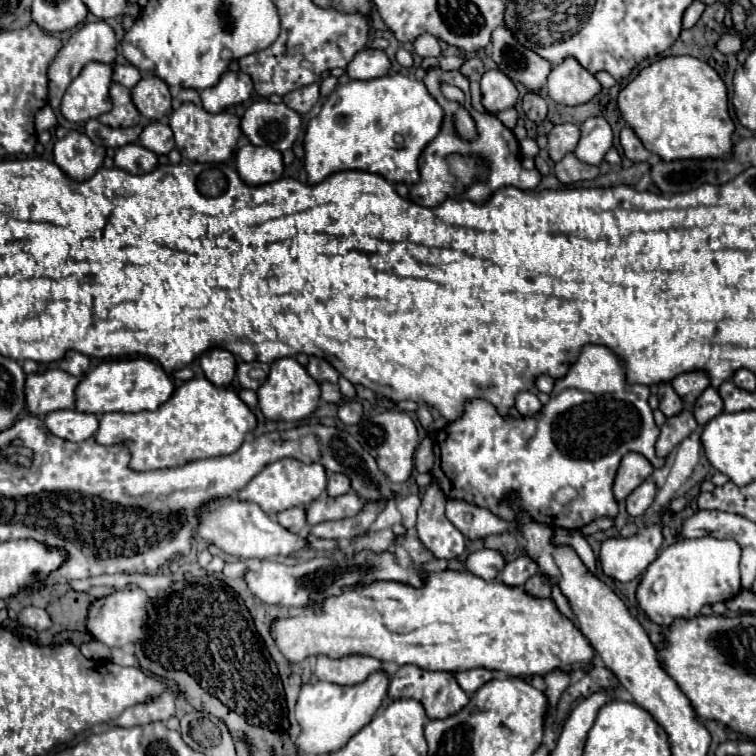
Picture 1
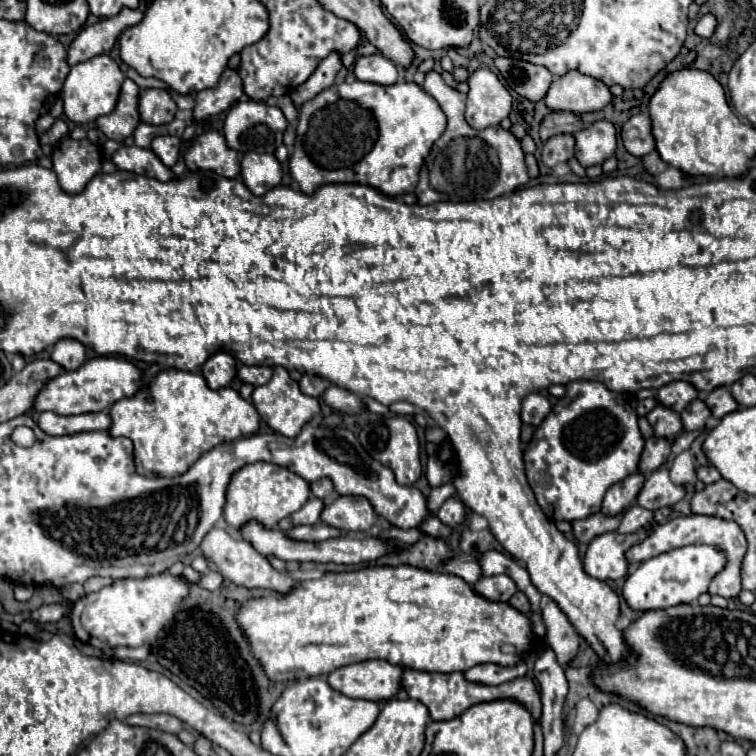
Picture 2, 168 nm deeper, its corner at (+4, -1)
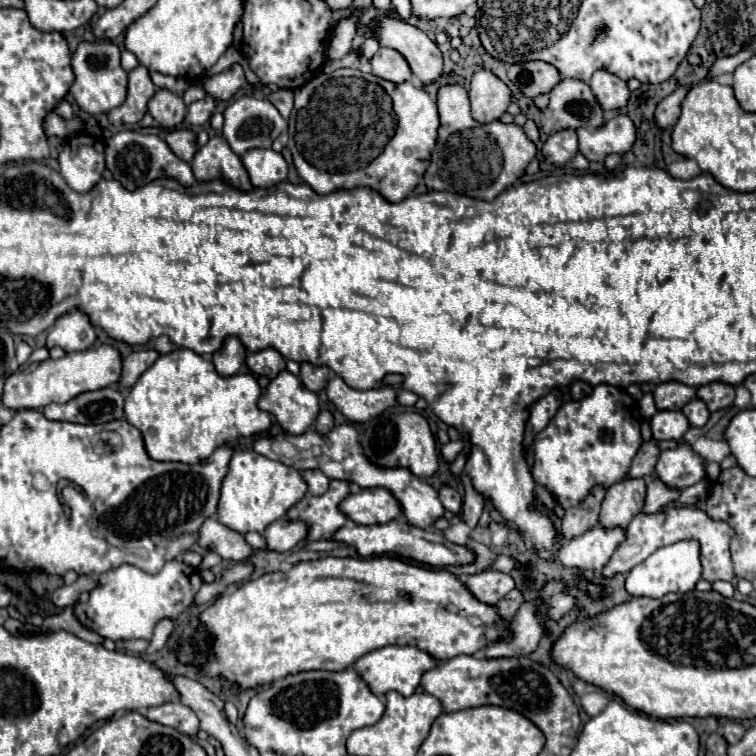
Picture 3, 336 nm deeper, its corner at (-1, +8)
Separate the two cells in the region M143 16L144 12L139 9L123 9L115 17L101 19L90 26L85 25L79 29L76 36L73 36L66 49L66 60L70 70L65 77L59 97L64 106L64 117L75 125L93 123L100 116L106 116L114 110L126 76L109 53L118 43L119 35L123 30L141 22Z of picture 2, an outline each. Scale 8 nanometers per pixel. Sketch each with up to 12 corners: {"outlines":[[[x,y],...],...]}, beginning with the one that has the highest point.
{"outlines":[[[123,9],[85,25],[67,46],[67,64],[109,55],[144,12]],[[107,54],[70,65],[59,95],[75,125],[114,110],[125,73]]]}

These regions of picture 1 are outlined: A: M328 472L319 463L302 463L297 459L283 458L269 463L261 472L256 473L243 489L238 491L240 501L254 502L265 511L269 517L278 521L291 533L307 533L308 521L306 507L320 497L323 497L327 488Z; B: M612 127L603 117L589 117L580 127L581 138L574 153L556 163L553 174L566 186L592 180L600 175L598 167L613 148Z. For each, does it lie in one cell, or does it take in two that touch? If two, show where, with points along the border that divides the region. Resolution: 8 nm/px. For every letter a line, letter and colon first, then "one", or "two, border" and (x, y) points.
A: two, border (305, 508), (303, 506), (294, 506), (279, 512), (273, 517)
B: two, border (574, 153), (582, 162), (597, 166)

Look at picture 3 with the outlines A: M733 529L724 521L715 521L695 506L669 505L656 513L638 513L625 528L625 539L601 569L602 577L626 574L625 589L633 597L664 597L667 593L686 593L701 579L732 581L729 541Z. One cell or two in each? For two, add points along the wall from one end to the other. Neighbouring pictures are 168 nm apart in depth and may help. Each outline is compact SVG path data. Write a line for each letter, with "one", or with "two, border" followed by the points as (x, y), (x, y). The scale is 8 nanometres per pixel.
A: two, border (627, 574), (636, 564), (659, 546), (678, 540), (692, 539), (700, 545), (701, 577)

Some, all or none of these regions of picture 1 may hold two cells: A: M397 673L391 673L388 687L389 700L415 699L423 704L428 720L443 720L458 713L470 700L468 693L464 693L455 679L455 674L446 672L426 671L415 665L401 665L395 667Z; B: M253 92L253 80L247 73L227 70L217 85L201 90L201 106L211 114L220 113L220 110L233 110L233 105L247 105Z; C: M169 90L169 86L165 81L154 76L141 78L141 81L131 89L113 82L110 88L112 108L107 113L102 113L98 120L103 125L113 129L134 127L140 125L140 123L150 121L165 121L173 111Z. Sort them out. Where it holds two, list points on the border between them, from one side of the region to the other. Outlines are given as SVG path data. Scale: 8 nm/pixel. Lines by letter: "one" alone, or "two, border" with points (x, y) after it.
A: one
B: one
C: two, border (131, 89), (132, 102), (145, 121)

